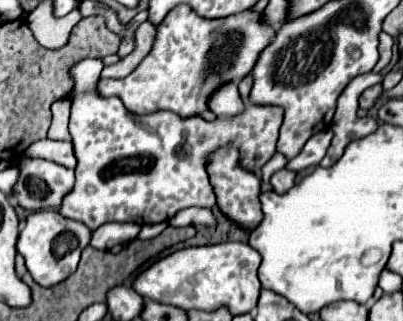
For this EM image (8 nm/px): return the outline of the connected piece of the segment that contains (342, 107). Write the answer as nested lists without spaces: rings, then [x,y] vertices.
[[[367,73],[367,75],[359,75],[355,77],[345,89],[343,89],[343,95],[339,97],[339,103],[337,103],[337,111],[335,111],[335,117],[333,117],[333,141],[331,141],[331,147],[325,155],[325,159],[321,161],[323,167],[329,167],[333,165],[345,151],[345,147],[357,139],[357,137],[365,137],[369,133],[373,133],[377,127],[379,127],[379,121],[373,119],[373,117],[359,117],[357,115],[357,99],[359,95],[375,85],[375,83],[381,83],[383,81],[383,73]]]

